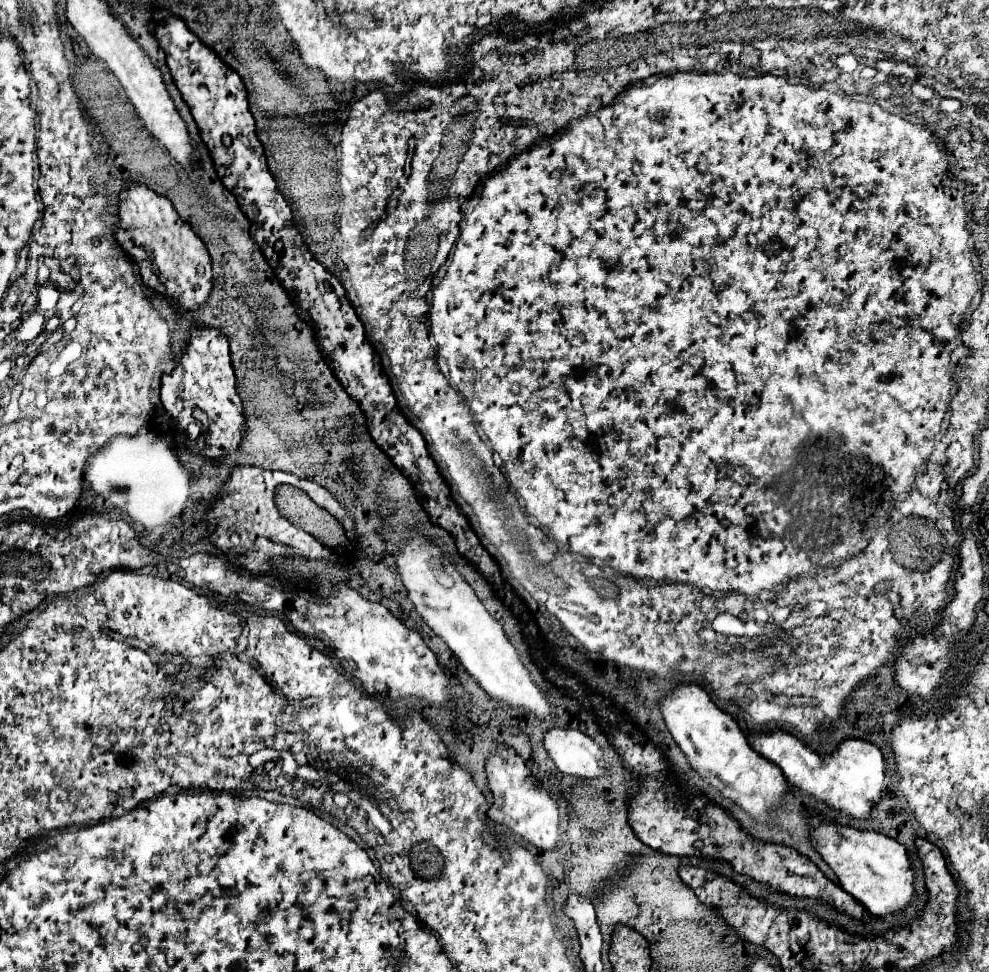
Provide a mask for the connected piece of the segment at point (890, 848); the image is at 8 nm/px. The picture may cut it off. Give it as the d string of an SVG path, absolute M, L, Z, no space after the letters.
M813 818L813 844L823 860L837 874L841 888L861 902L873 916L895 916L903 912L915 898L915 870L907 858L905 848L877 832L861 832L855 828L841 828L831 822Z

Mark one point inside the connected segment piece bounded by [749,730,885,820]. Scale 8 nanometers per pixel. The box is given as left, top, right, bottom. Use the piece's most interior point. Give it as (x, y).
(851, 780)

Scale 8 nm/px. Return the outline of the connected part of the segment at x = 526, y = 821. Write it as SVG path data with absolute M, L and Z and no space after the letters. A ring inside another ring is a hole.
M497 746L497 750L487 760L487 778L489 778L489 788L493 792L493 806L489 808L487 816L495 824L505 826L511 834L523 838L525 842L533 844L541 852L557 850L561 844L557 802L531 776L523 758L513 748Z

